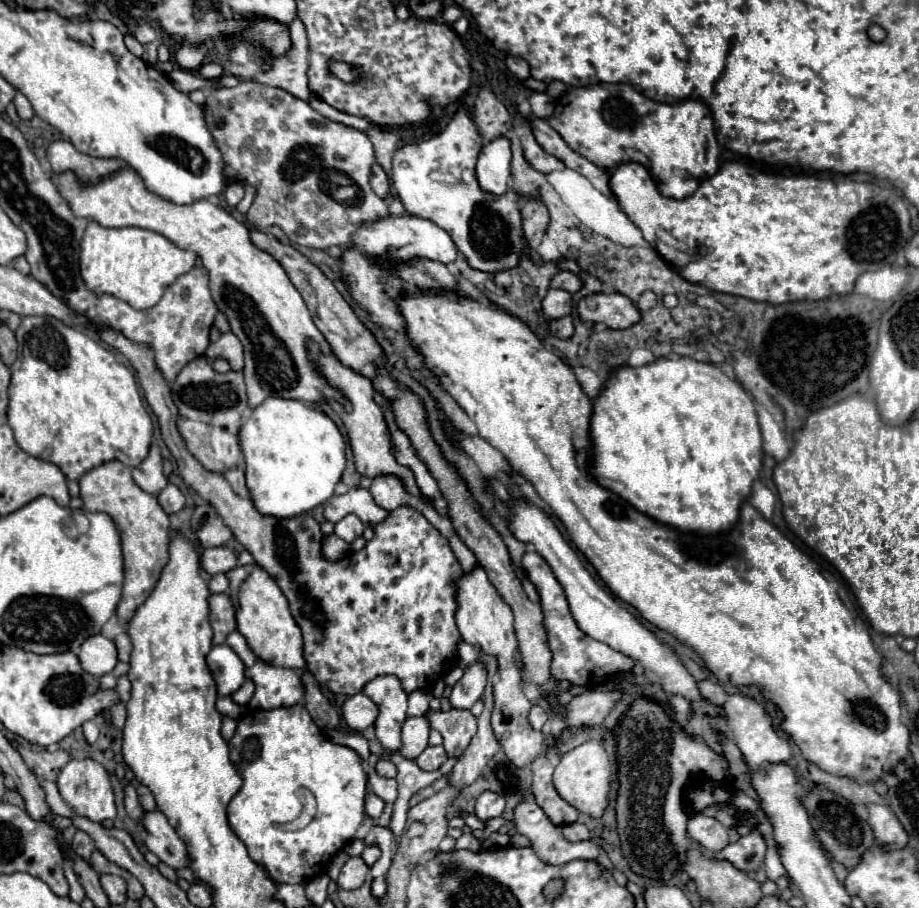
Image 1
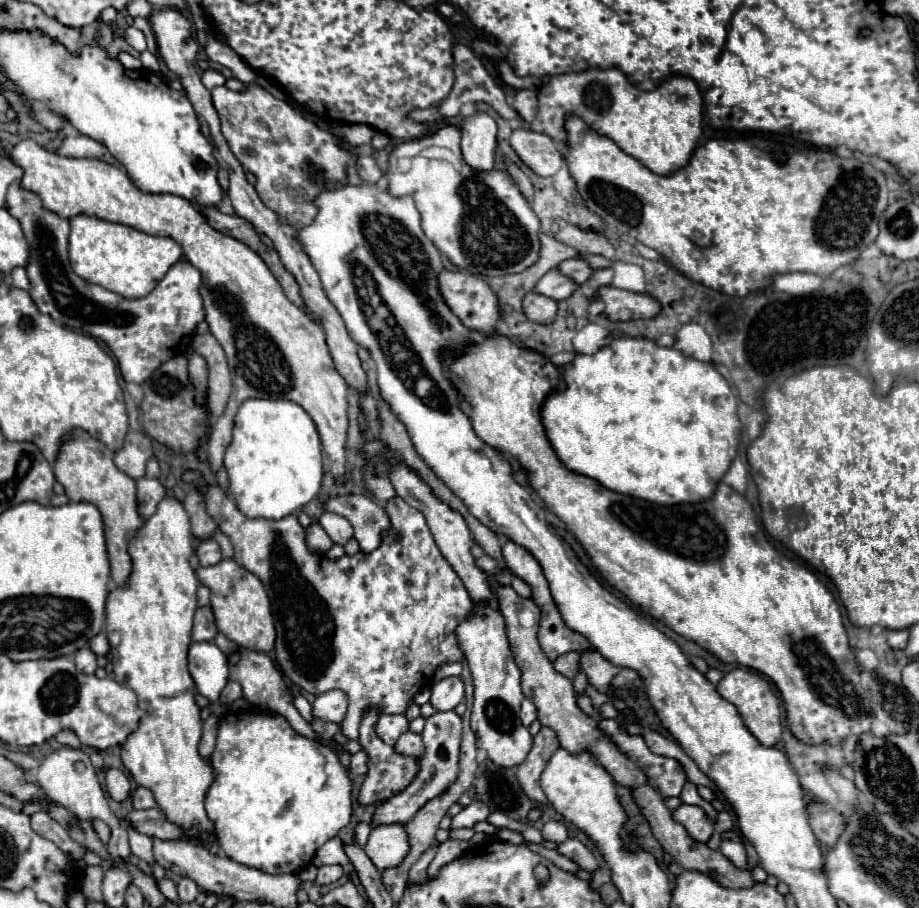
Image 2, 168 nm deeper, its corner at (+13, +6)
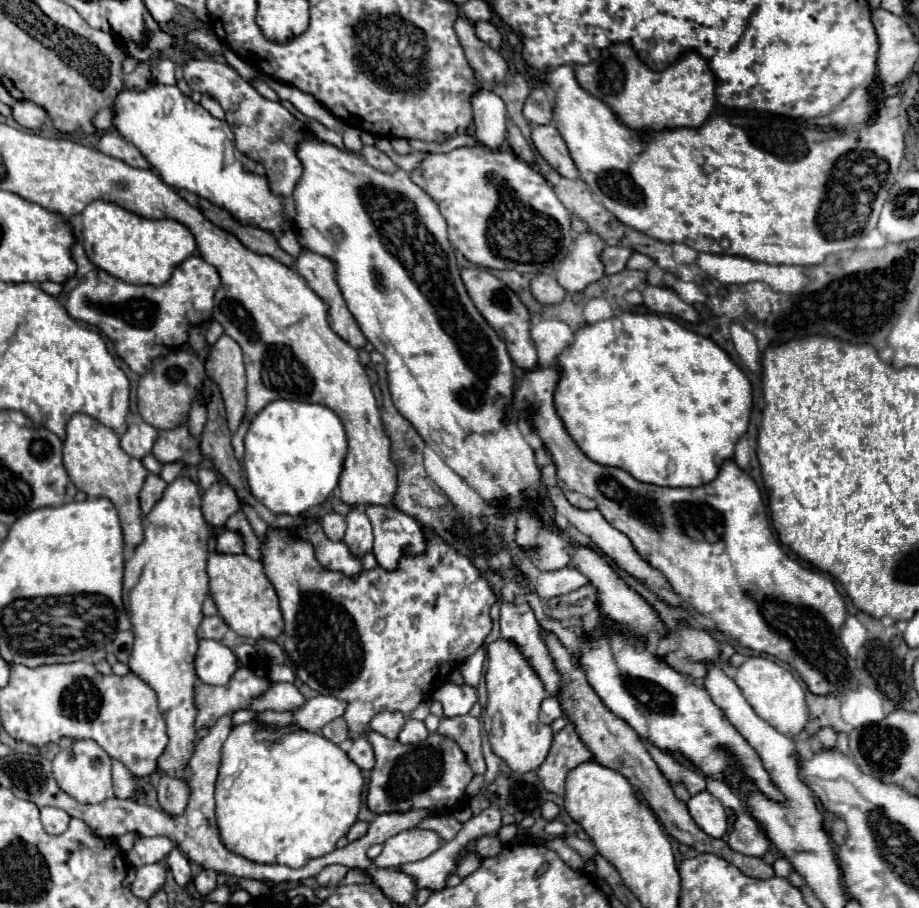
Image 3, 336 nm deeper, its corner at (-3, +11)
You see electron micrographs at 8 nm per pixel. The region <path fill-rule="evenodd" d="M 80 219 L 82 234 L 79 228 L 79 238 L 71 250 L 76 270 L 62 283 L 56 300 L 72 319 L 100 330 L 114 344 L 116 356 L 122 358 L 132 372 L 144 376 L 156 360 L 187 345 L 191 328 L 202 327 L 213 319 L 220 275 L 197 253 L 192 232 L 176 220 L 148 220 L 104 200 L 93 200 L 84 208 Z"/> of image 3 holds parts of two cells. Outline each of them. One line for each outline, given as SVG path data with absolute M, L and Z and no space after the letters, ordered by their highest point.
M93 200L80 219L79 238L88 259L96 268L127 284L163 286L183 260L197 253L194 235L176 220L148 220L104 200Z
M80 238L76 239L71 251L76 270L62 283L56 300L72 319L100 330L114 344L116 356L122 358L139 377L146 375L156 360L183 349L188 343L191 328L202 327L213 319L215 294L221 285L220 275L198 253L183 260L163 286L136 286L96 268L85 254Z

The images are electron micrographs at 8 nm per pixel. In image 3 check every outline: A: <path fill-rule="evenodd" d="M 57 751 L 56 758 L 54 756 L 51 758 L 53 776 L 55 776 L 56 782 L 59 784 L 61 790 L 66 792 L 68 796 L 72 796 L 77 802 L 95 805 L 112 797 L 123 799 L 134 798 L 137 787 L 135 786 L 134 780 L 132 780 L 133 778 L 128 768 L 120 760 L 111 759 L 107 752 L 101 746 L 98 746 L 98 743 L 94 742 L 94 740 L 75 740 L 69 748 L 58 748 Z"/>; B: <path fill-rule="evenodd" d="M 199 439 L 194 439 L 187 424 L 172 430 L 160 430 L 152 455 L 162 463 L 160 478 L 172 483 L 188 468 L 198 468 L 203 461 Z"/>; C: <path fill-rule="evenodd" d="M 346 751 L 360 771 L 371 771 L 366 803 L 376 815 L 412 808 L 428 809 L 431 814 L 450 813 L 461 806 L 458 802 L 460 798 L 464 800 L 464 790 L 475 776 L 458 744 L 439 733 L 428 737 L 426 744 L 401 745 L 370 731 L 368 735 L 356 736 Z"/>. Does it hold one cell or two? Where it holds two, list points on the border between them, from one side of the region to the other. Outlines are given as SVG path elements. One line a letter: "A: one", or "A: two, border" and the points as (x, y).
A: two, border (113, 759), (110, 764), (110, 775), (115, 796)
B: two, border (162, 465), (179, 459), (186, 468)
C: two, border (366, 735), (365, 737), (371, 745), (374, 755), (374, 765), (371, 770)

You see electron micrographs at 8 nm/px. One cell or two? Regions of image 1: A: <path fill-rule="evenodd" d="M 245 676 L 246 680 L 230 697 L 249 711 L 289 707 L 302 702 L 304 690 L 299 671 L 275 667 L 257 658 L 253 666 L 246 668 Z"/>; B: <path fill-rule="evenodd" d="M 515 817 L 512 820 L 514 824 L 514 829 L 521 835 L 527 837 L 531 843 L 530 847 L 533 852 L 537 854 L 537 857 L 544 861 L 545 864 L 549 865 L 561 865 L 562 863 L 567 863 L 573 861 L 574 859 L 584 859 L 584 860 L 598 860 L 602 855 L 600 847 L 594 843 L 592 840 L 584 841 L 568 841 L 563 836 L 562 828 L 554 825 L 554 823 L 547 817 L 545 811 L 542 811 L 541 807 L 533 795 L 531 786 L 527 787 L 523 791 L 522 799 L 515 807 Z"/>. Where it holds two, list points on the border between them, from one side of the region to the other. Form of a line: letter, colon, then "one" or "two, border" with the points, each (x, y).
A: two, border (246, 678), (254, 685), (254, 691), (247, 706)
B: one

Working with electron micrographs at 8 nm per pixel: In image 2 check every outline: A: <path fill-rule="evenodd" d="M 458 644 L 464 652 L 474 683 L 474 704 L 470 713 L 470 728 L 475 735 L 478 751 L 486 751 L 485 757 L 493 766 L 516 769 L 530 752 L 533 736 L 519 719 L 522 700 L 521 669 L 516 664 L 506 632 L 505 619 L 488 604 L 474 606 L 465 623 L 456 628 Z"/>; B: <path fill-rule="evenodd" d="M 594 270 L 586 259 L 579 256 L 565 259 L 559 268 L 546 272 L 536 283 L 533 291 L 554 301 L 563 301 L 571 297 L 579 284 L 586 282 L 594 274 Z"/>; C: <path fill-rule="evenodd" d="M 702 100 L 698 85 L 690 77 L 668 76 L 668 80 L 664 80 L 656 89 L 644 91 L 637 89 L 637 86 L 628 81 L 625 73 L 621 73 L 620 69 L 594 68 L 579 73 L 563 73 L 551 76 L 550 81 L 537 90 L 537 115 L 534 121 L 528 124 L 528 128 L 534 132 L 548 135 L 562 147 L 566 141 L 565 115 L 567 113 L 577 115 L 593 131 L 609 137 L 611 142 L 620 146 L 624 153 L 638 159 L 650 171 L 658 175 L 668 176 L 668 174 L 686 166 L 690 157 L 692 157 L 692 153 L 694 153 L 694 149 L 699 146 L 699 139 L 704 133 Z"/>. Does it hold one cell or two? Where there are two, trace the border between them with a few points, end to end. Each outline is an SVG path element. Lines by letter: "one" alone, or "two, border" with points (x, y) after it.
A: one
B: two, border (559, 268), (568, 276), (578, 284)
C: one

